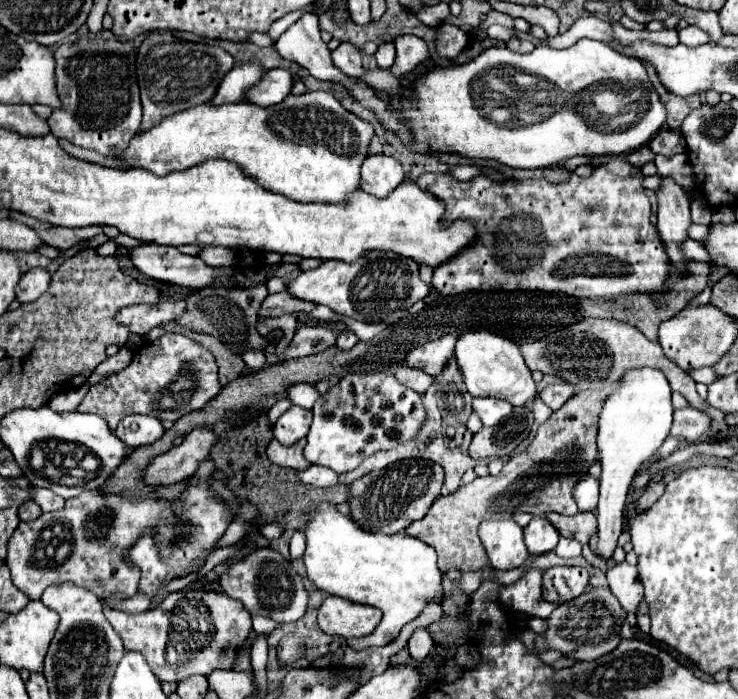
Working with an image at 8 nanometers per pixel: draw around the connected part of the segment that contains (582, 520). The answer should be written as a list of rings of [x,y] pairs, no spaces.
[[[546,513],[548,521],[558,529],[562,537],[576,539],[586,545],[590,537],[596,533],[596,515],[594,513],[578,513],[574,517],[566,517],[560,513]]]

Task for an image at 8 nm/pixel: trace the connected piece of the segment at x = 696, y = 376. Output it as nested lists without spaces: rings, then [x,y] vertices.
[[[704,367],[704,369],[690,369],[690,371],[686,371],[686,373],[690,373],[690,375],[692,375],[692,379],[694,379],[696,383],[706,383],[706,385],[710,385],[710,383],[716,379],[716,375],[714,375],[714,369],[712,369],[712,367]]]

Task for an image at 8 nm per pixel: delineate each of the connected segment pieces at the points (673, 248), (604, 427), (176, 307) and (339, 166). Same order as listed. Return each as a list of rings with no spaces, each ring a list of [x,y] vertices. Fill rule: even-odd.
[[[662,177],[656,191],[658,195],[658,231],[666,243],[666,253],[674,267],[682,269],[686,259],[680,251],[680,241],[688,237],[690,227],[690,201],[684,189],[670,177]]]
[[[658,369],[628,371],[616,391],[604,401],[598,429],[598,451],[602,455],[600,477],[600,503],[598,503],[598,545],[596,555],[608,561],[616,549],[622,533],[622,511],[628,495],[628,485],[636,469],[656,455],[672,427],[672,401],[670,385]]]
[[[162,301],[162,303],[154,303],[154,305],[128,305],[124,309],[120,309],[120,313],[116,313],[116,321],[120,321],[120,325],[124,325],[130,333],[136,335],[144,335],[150,329],[166,323],[166,321],[174,321],[180,317],[180,313],[184,313],[186,309],[186,301]]]
[[[310,91],[310,93],[304,93],[304,95],[288,95],[282,103],[274,105],[274,107],[258,107],[254,103],[232,103],[232,105],[222,105],[222,107],[214,107],[210,103],[206,105],[196,105],[188,111],[182,111],[182,113],[176,113],[172,117],[166,117],[162,119],[162,123],[158,123],[156,127],[152,127],[150,131],[146,133],[138,133],[132,141],[130,141],[130,147],[124,151],[122,157],[116,157],[118,161],[122,163],[128,163],[132,167],[142,167],[142,169],[148,169],[156,175],[166,175],[166,173],[172,173],[172,171],[184,171],[184,169],[190,169],[192,165],[198,165],[202,161],[208,161],[208,159],[228,159],[228,161],[234,161],[238,163],[250,177],[256,177],[258,183],[274,193],[282,193],[286,197],[292,197],[296,201],[322,201],[322,203],[344,203],[346,195],[354,193],[360,189],[360,165],[362,161],[366,159],[366,151],[368,151],[368,143],[374,135],[374,129],[370,123],[358,119],[356,115],[352,115],[350,111],[346,111],[334,97],[332,93],[326,93],[326,91]]]

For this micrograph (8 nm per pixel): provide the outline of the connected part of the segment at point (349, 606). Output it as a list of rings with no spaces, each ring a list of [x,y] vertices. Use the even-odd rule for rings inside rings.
[[[328,597],[318,609],[318,625],[332,637],[366,637],[380,623],[380,609],[344,601],[340,597]]]

